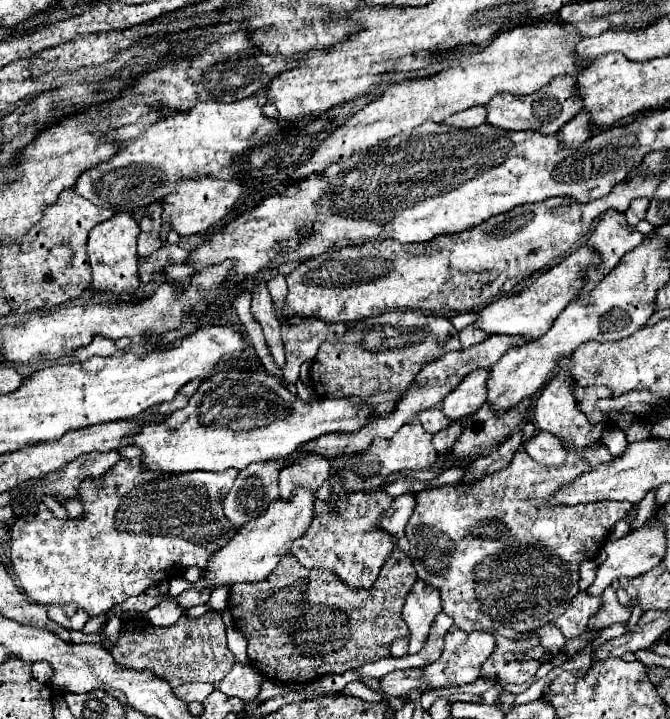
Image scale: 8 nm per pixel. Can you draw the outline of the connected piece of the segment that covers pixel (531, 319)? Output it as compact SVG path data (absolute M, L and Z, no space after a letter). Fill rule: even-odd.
M582 246L568 254L560 264L552 266L548 272L544 272L530 288L516 296L504 296L492 304L488 304L484 310L480 310L480 320L476 322L478 328L484 332L494 334L512 334L512 336L528 336L530 340L540 338L540 334L548 332L548 328L554 324L556 316L564 310L568 302L576 298L576 294L582 290L586 278L584 272L592 266L600 264L600 254L592 250L590 246Z

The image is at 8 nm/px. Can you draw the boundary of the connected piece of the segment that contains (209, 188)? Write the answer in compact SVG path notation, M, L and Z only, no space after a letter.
M188 178L188 182L180 182L178 192L170 194L162 200L162 216L170 218L170 226L178 230L180 236L190 236L198 232L206 232L210 226L226 218L226 214L236 206L244 192L240 182L220 182L216 178Z

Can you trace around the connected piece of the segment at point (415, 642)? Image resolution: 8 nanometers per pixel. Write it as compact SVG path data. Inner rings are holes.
M418 580L404 604L402 610L402 618L408 624L410 630L410 648L408 654L416 654L422 650L426 638L428 638L428 630L430 624L434 622L436 614L442 612L442 602L440 602L440 592L438 588Z

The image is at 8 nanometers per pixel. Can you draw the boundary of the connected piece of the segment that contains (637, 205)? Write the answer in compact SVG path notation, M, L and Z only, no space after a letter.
M636 198L636 200L632 200L632 204L630 204L628 210L624 212L628 224L630 224L630 226L636 226L640 220L644 220L648 206L650 206L650 198Z

